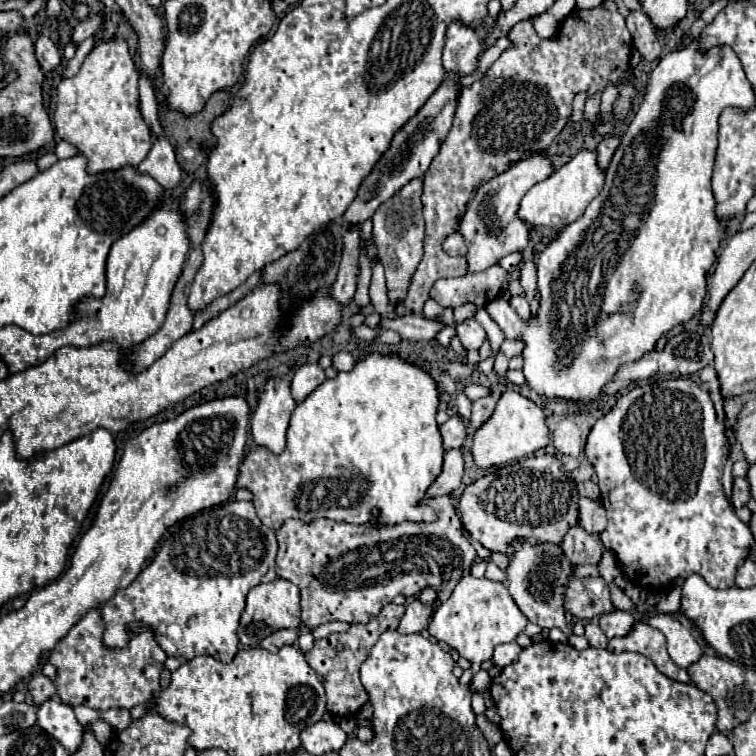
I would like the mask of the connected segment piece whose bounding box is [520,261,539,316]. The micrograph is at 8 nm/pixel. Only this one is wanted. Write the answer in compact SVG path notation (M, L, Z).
M524 261L520 267L520 283L522 289L526 293L526 297L530 299L531 314L536 316L539 304L536 303L536 269L532 261Z

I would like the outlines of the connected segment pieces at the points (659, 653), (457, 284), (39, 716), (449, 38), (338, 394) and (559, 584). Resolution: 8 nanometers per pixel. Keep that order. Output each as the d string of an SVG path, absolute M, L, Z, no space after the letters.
M638 619L634 623L634 627L630 629L628 635L624 637L614 637L608 641L608 649L612 653L622 653L622 651L636 651L642 653L644 657L652 659L652 663L656 665L656 669L660 673L664 673L666 677L680 681L680 683L690 683L690 677L684 669L680 669L668 655L666 651L666 639L664 635L650 627L646 621Z
M494 263L482 273L439 279L432 286L429 296L442 307L452 307L452 309L464 303L486 307L486 303L508 291L508 285L510 285L510 273L498 263Z
M50 697L36 707L36 725L56 737L68 753L74 753L82 743L84 725L78 723L72 707L60 703L58 697Z
M454 21L446 33L444 69L448 75L466 77L478 69L478 57L482 53L480 39L474 29Z
M368 353L364 355L364 359L358 359L352 371L340 371L334 379L326 379L314 393L310 393L302 403L296 405L292 419L290 419L290 427L288 427L288 443L284 453L274 455L264 447L254 447L242 461L240 465L240 477L238 477L238 485L236 487L246 487L254 493L254 507L256 513L260 517L260 521L270 527L270 529L278 529L286 519L294 517L294 519L304 519L304 521L312 521L316 517L326 517L326 519L334 519L334 521L346 521L346 523L366 523L372 519L372 507L380 507L380 517L378 521L382 525L396 525L402 521L434 521L436 513L426 507L426 505L418 505L424 497L426 497L426 489L434 483L434 479L440 475L442 471L442 457L444 457L444 447L442 447L442 435L438 431L438 423L436 423L436 411L438 411L438 387L436 381L430 377L430 373L426 373L422 367L418 367L416 363L410 363L406 359L402 359L400 355L380 355L380 353Z
M520 541L516 543L514 555L508 557L508 567L506 567L506 585L510 591L510 597L518 605L518 609L528 617L528 621L552 629L560 627L562 631L568 629L566 621L566 583L574 575L574 563L566 559L564 551L560 545L554 543L526 543Z

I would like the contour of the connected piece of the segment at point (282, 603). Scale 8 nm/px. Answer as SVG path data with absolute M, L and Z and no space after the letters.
M276 579L272 583L260 583L250 589L246 599L246 609L240 619L238 637L246 647L256 647L264 637L280 629L296 629L300 627L300 591L294 583L286 579Z

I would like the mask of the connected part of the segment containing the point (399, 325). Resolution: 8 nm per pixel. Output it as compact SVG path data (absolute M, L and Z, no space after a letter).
M408 313L408 315L396 315L396 317L382 317L378 327L384 329L394 329L400 333L402 339L408 341L430 341L438 331L440 331L440 319L430 321L424 315Z

